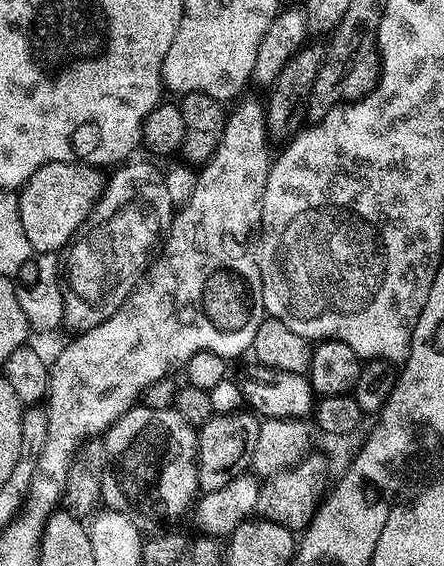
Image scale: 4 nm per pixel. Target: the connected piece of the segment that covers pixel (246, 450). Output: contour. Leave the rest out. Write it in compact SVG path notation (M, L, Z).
M251 411L217 413L199 426L196 435L196 484L201 494L226 487L230 479L252 469L254 447L258 447L261 418Z

